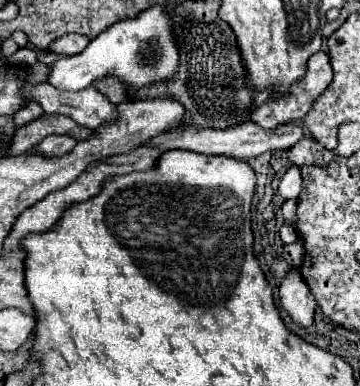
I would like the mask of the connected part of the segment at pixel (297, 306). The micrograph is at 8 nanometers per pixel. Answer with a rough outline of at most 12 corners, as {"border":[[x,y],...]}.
{"border":[[292,267],[280,283],[280,303],[302,327],[314,323],[316,299]]}

